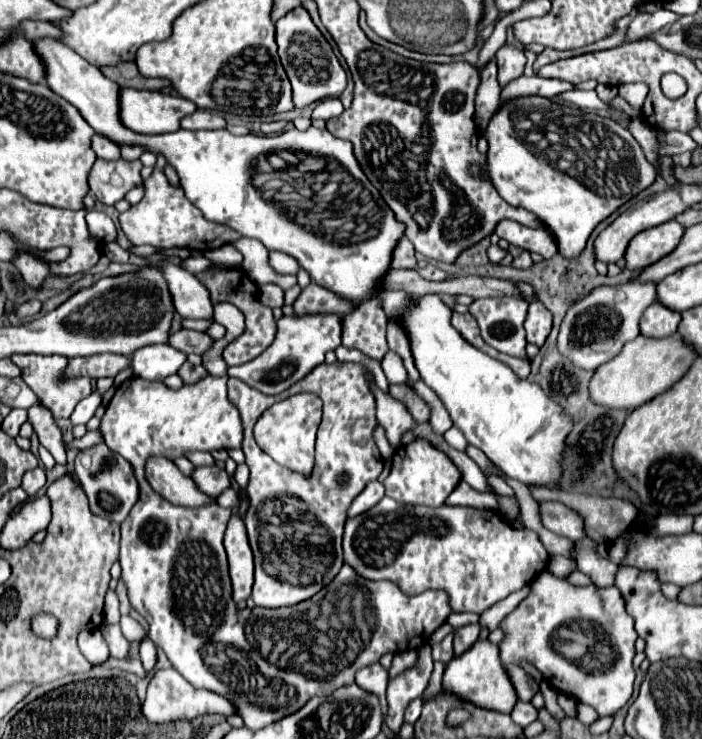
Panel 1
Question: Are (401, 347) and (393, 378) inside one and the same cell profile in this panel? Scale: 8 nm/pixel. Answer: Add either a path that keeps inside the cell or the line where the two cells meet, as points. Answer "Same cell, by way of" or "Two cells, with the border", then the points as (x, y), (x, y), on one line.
Two cells, with the border (389, 351), (395, 352), (404, 363), (404, 368), (407, 372), (407, 382), (405, 384)

